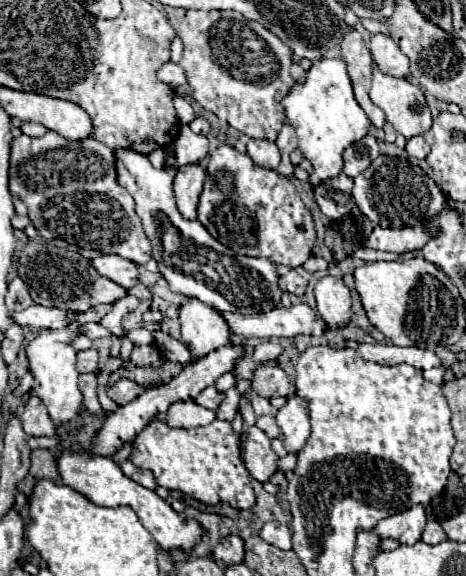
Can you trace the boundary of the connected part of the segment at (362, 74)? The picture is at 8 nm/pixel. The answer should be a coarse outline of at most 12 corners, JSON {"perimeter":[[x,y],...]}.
{"perimeter":[[361,33],[343,37],[341,55],[357,103],[381,129],[385,113],[369,99],[373,57]]}

